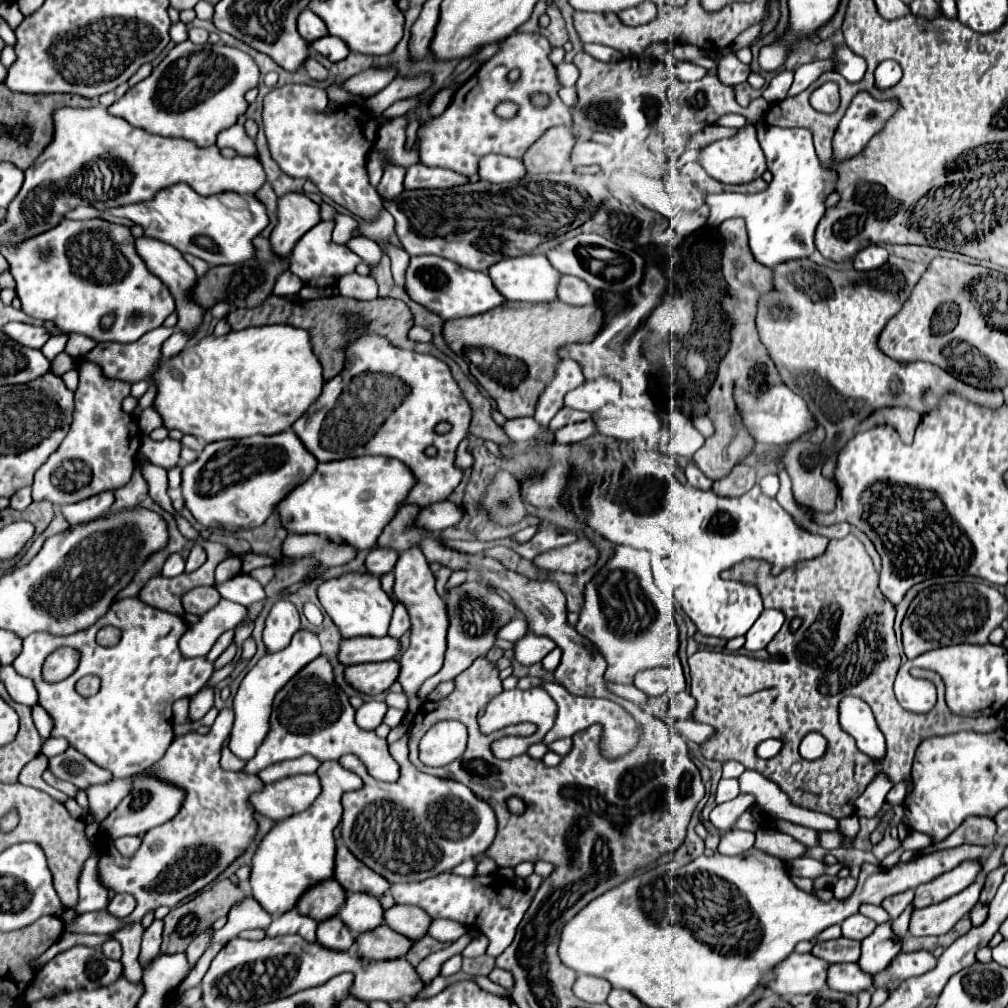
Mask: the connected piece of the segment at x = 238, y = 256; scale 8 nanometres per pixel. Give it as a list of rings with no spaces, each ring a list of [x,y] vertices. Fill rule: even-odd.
[[[187,183],[165,187],[149,201],[113,207],[110,211],[115,217],[127,217],[141,225],[147,237],[169,243],[181,253],[191,253],[209,265],[235,265],[255,257],[253,239],[269,225],[267,207],[255,195],[219,193],[203,197]]]

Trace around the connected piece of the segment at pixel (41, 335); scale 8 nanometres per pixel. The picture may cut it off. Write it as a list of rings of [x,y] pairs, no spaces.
[[[9,323],[9,325],[3,327],[3,331],[11,339],[15,339],[17,343],[31,347],[31,349],[41,349],[47,343],[47,339],[51,337],[45,327],[27,325],[27,323]]]

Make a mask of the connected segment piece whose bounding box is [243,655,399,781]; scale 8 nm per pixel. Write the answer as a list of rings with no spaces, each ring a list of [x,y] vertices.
[[[319,655],[315,661],[307,663],[277,695],[273,701],[273,713],[269,719],[269,733],[259,747],[257,755],[247,761],[245,773],[257,773],[267,765],[297,759],[301,755],[313,755],[319,761],[337,761],[339,757],[353,753],[365,765],[369,775],[379,781],[395,781],[399,777],[399,765],[387,749],[387,739],[375,735],[375,731],[365,731],[355,723],[355,709],[349,703],[345,691],[335,685],[331,661]]]

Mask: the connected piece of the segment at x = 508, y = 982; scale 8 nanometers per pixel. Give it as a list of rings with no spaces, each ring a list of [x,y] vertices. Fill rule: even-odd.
[[[493,969],[489,973],[489,979],[495,981],[495,983],[499,983],[499,985],[503,985],[503,987],[507,987],[507,989],[511,989],[511,985],[515,985],[515,979],[511,977],[511,973],[507,973],[503,969]]]

